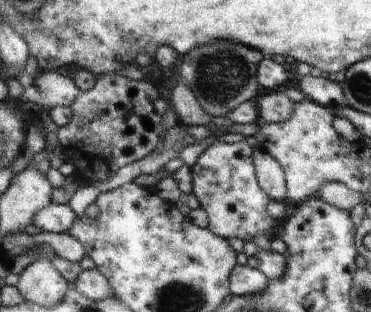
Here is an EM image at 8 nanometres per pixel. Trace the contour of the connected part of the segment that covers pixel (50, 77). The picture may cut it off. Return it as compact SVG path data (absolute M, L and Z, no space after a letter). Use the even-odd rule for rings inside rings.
M49 71L42 72L35 84L26 90L24 98L49 108L71 107L81 92L75 79Z

